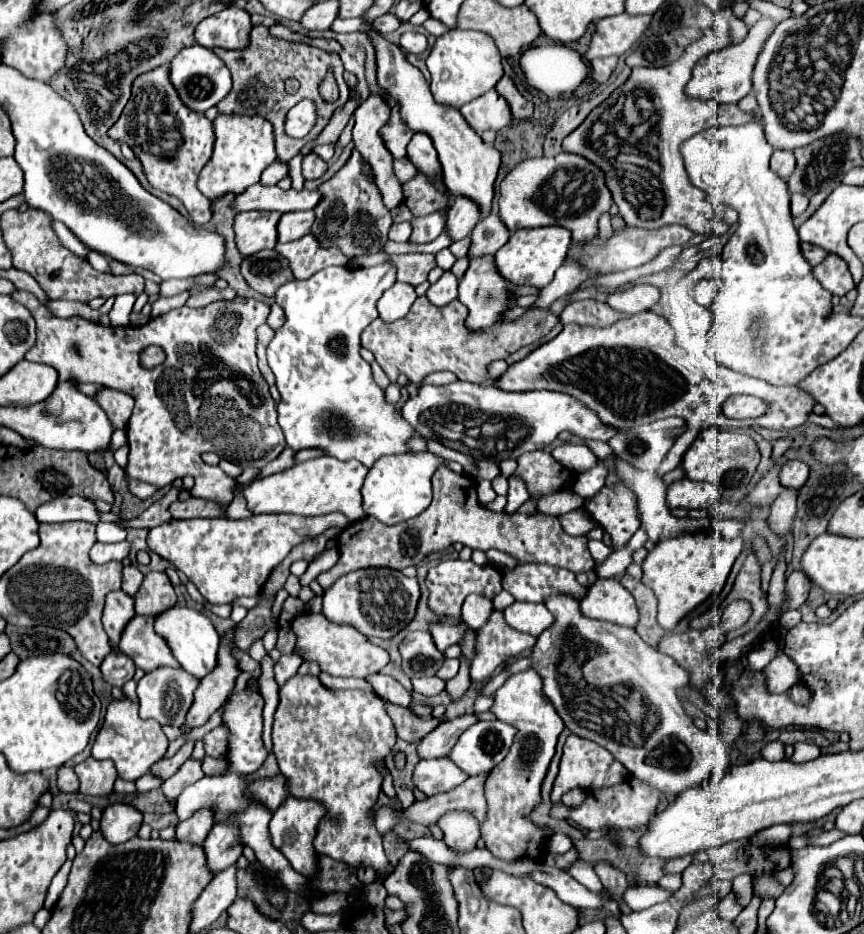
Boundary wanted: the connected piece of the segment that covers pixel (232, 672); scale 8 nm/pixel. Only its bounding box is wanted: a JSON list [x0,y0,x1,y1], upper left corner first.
[182,632,240,730]

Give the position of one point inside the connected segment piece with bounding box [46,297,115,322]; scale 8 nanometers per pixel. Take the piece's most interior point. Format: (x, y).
(63, 308)

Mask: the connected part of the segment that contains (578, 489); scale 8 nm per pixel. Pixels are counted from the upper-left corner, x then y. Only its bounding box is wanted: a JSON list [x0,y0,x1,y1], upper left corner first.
[574,462,608,498]

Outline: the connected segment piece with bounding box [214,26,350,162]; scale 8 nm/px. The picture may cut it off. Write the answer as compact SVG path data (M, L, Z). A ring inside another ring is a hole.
M254 26L252 32L250 32L250 46L244 48L244 50L214 50L214 54L218 54L218 58L222 58L222 62L226 62L228 70L232 72L232 80L234 80L234 86L230 90L230 94L218 102L218 112L220 114L238 114L238 116L248 116L248 114L256 114L256 116L262 116L266 118L272 126L274 126L274 142L276 142L276 156L278 160L282 162L290 162L304 144L312 142L320 132L322 128L328 124L332 112L338 108L338 106L344 106L346 100L350 98L350 90L348 90L348 84L344 82L342 74L344 74L344 68L342 68L342 62L340 62L340 56L338 54L332 54L332 52L324 52L320 48L312 48L308 44L292 44L292 42L286 42L286 40L280 40L280 38L272 38L268 36L268 28L266 26ZM332 70L338 86L340 86L340 98L336 102L324 102L318 94L318 84L324 80L324 76ZM288 78L294 78L300 82L300 88L298 92L294 94L294 100L290 94L284 92L284 82ZM302 98L310 98L314 104L316 104L316 124L312 128L312 132L302 138L302 140L294 140L294 138L288 138L284 134L284 118L286 118L286 112L296 106Z

